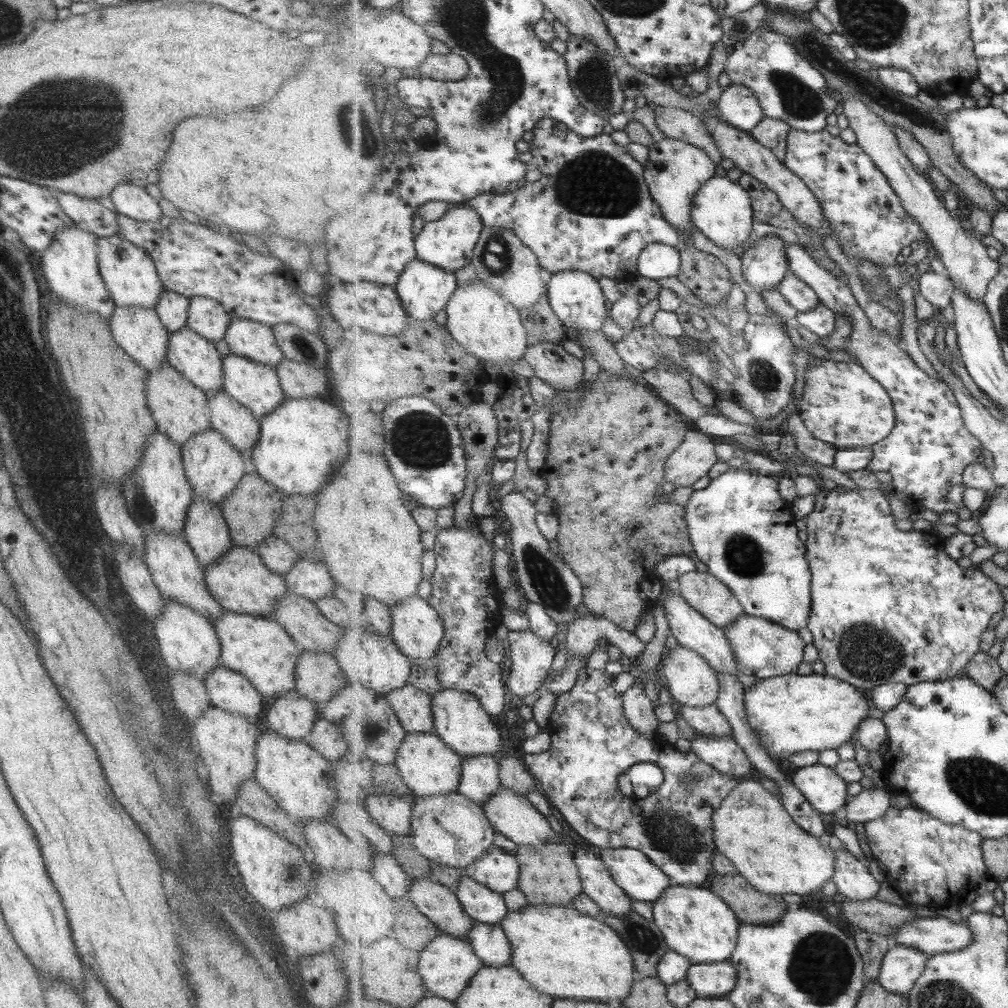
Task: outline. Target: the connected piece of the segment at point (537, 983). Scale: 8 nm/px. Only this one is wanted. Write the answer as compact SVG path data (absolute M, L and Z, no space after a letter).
M529 904L521 912L509 912L501 926L513 945L511 964L539 992L555 996L556 1000L598 1001L611 1006L621 1006L630 996L635 982L633 953L622 936L601 918L585 915L573 905Z

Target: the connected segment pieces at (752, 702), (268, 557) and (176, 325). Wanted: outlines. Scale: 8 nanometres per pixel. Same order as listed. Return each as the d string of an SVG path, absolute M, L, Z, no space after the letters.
M825 672L758 679L745 692L747 721L777 761L807 751L839 750L851 741L872 708L868 692Z
M273 534L259 543L255 551L271 573L278 573L281 576L301 558L295 550Z
M161 290L161 296L159 296L157 304L153 306L153 310L169 333L186 325L188 302L187 297L177 294L177 292Z

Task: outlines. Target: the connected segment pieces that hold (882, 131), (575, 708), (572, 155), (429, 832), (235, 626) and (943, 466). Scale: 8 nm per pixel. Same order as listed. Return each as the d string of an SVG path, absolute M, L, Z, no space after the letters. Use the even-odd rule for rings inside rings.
M848 98L841 101L840 112L850 121L850 128L856 133L855 144L863 150L878 165L887 176L891 187L898 193L907 212L918 220L921 228L927 233L928 242L932 243L942 260L947 274L956 287L963 289L965 295L971 299L979 299L985 303L985 295L989 290L989 283L999 274L999 262L987 254L987 247L975 236L971 236L959 221L956 213L952 213L941 198L940 193L930 178L912 164L899 144L897 134L881 116L878 116L858 98Z
M584 667L579 672L579 678L577 678L576 687L569 692L559 694L557 698L557 706L555 706L555 712L551 716L551 722L549 722L547 732L551 735L552 746L547 753L541 753L538 755L530 755L525 753L521 759L524 761L524 764L530 770L531 774L539 782L539 789L541 792L552 802L552 805L557 808L557 810L562 815L562 818L575 830L575 832L580 835L582 838L587 840L591 845L598 847L599 849L608 849L608 848L634 848L639 849L641 852L645 852L648 857L659 868L663 869L663 872L667 873L667 876L670 876L670 886L681 886L685 885L686 887L703 887L707 886L710 882L710 878L715 874L714 872L714 856L718 852L718 845L715 844L715 823L714 823L714 814L718 808L721 808L723 800L727 799L731 792L734 791L734 788L738 786L739 782L735 780L733 774L727 774L719 772L718 769L713 768L710 764L707 764L695 751L681 752L675 745L668 743L664 745L662 741L656 737L655 739L649 739L643 735L639 735L637 729L634 725L630 723L630 720L626 717L624 712L624 700L623 695L619 694L615 688L613 688L613 681L615 677L608 674L605 669L591 669ZM640 762L651 762L661 766L664 772L665 780L661 785L661 790L659 794L655 796L657 802L654 806L639 806L641 808L641 814L635 815L633 813L633 806L637 806L637 799L632 797L625 797L621 790L619 790L619 777L627 773L629 769L635 764ZM685 776L697 776L697 781L693 785L687 785L683 783L683 778Z
M553 118L539 122L532 132L534 139L529 142L530 153L542 178L531 184L526 183L516 191L477 195L470 200L470 206L479 212L486 227L511 228L535 251L548 276L563 270L583 270L597 280L631 281L639 275L638 262L647 245L659 243L678 248L683 245L681 233L666 219L663 209L651 195L644 178L644 165L627 151L626 146L617 144L609 134L579 136L564 122Z
M461 793L437 794L431 797L419 797L414 803L414 814L412 816L413 831L409 834L413 839L417 850L431 861L438 862L453 868L466 869L471 864L489 854L495 840L495 828L486 815L486 809L478 805Z
M224 611L212 624L219 639L219 664L243 675L263 698L273 700L275 695L295 689L293 672L302 651L279 623L271 618Z
M798 242L785 243L785 249L790 270L816 290L827 308L837 315L852 318L853 334L843 349L853 357L853 362L871 373L894 400L897 424L885 440L874 444L875 456L867 468L869 471L891 474L891 484L883 484L881 491L911 506L915 514L924 509L938 515L947 511L955 513L961 506L966 506L964 472L982 458L984 446L966 427L954 390L944 380L931 378L923 372L902 348L899 336L891 336L870 324L847 280L841 280L825 267L819 266Z

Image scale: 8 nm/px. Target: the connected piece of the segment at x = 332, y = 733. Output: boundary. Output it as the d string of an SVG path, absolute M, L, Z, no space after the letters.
M318 717L313 722L305 742L311 745L325 760L333 763L348 752L340 728L332 721Z

